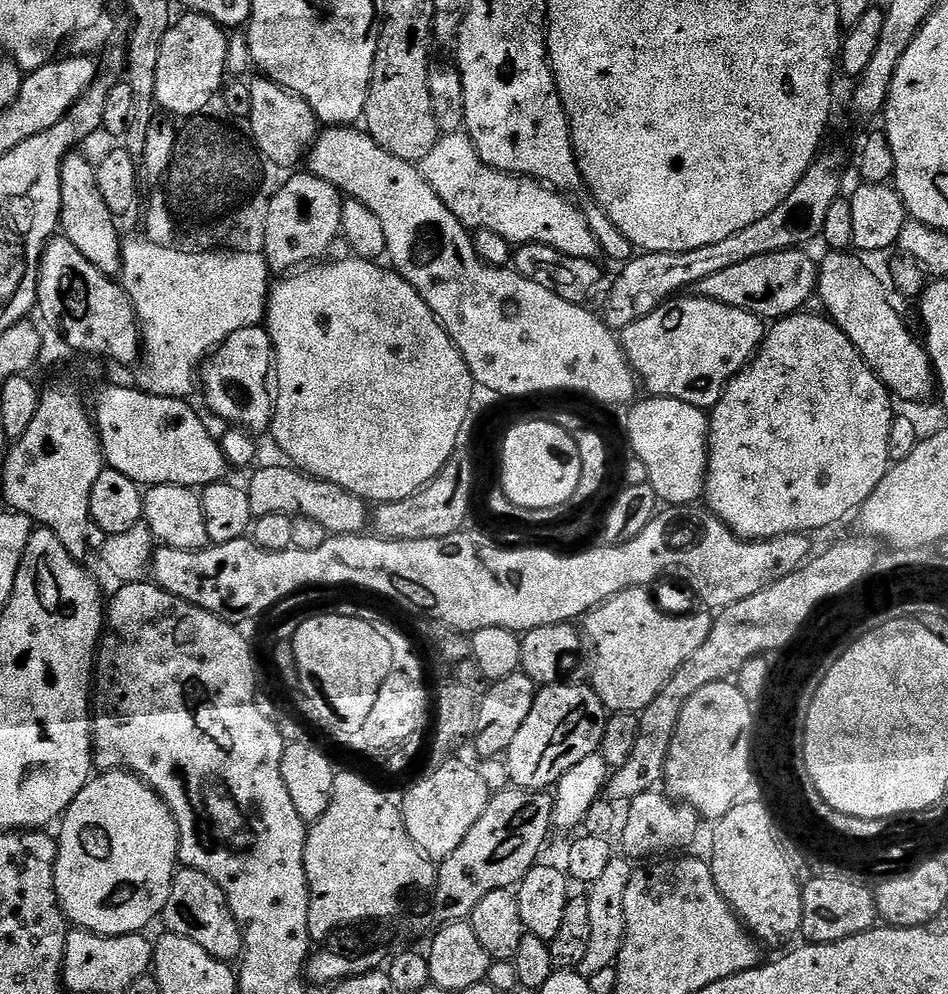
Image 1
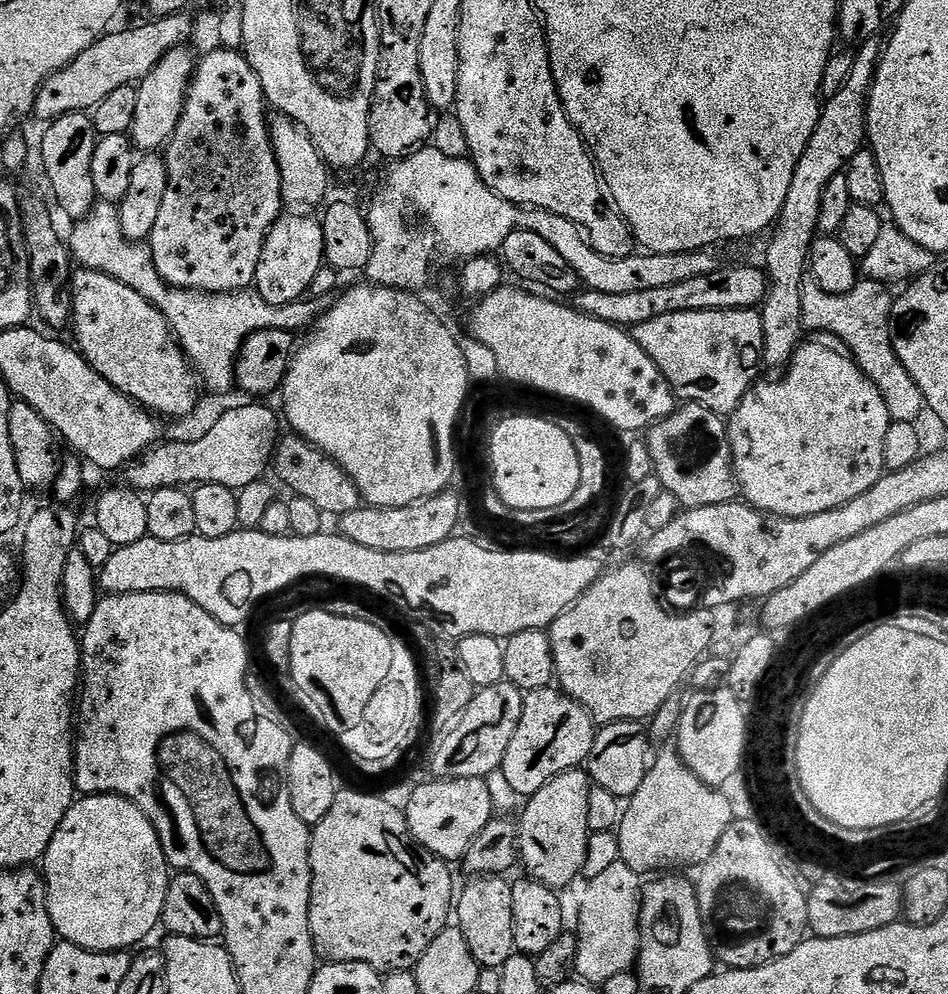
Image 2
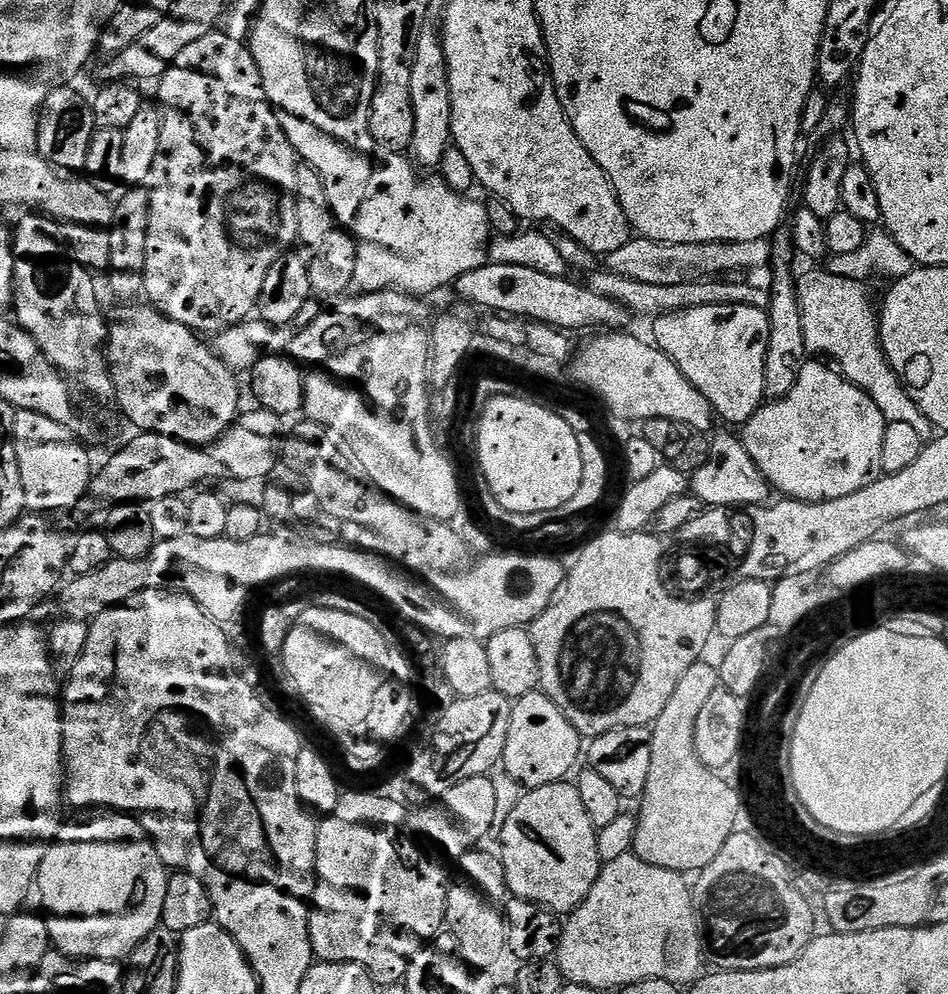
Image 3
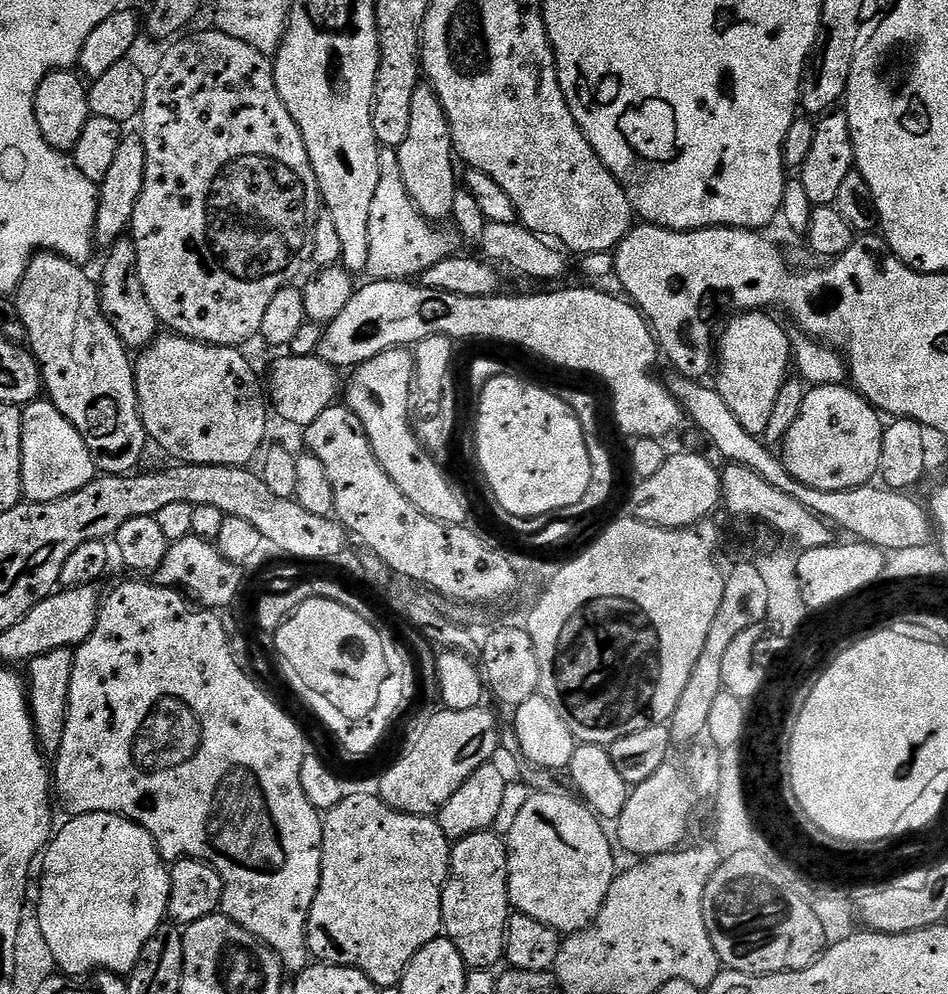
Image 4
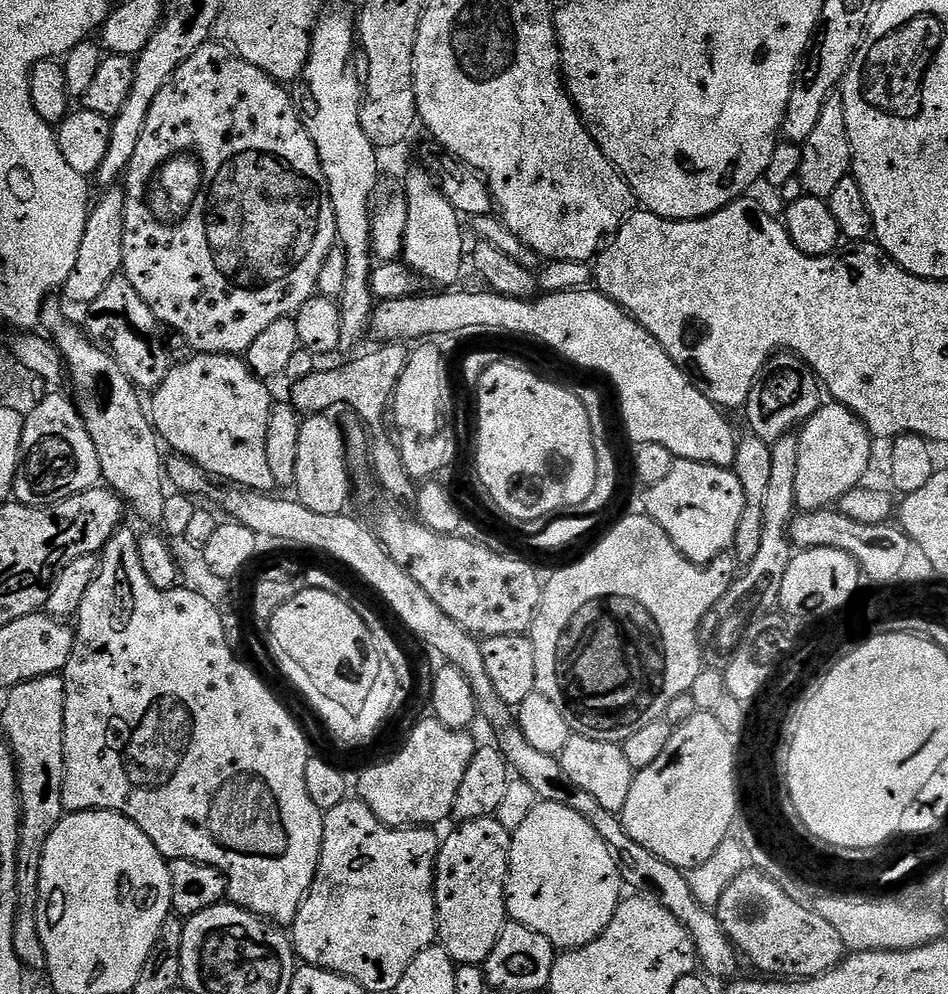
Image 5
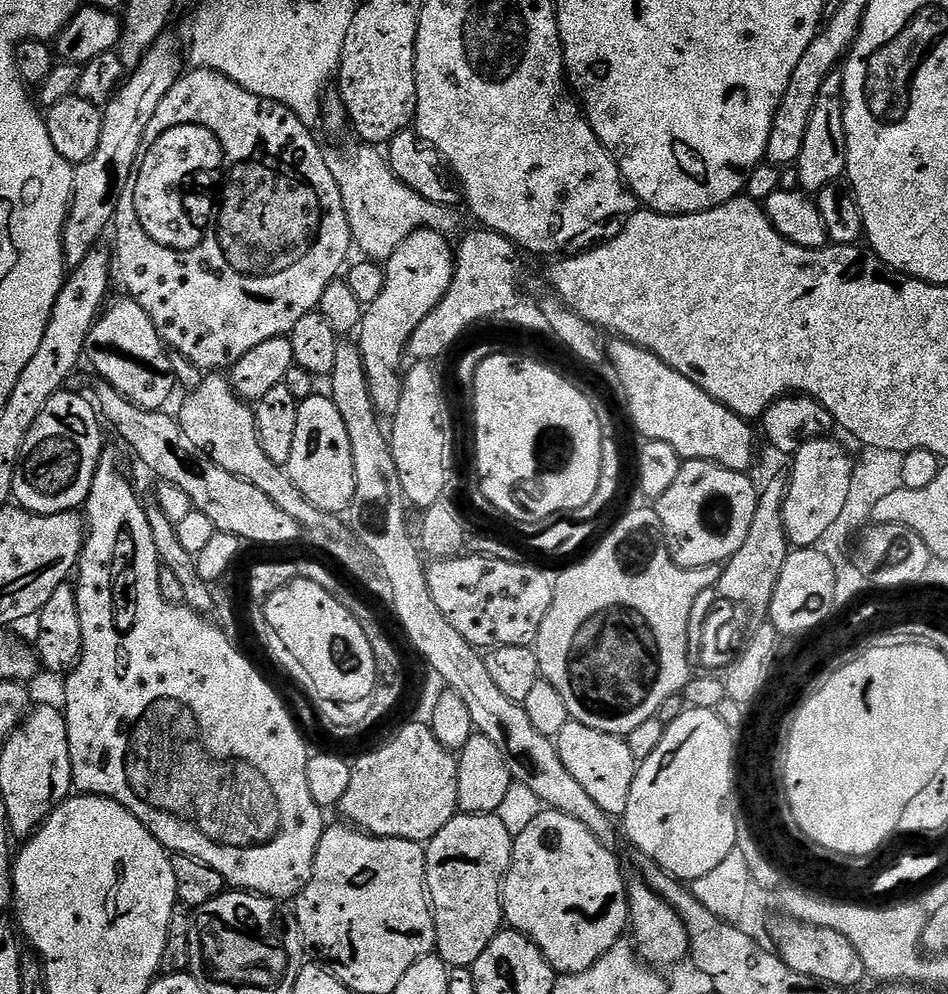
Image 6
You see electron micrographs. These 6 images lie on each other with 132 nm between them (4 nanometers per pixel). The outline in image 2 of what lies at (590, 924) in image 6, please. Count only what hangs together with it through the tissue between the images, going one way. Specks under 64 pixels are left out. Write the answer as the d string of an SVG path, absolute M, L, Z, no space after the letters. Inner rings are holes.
M573 770L558 774L542 790L538 790L530 797L527 797L528 804L519 813L518 819L518 860L529 877L534 880L541 880L543 884L549 884L551 888L563 889L563 884L568 884L577 875L584 871L586 862L586 850L588 849L588 823L586 822L586 806L588 805L588 789L590 781L587 771Z

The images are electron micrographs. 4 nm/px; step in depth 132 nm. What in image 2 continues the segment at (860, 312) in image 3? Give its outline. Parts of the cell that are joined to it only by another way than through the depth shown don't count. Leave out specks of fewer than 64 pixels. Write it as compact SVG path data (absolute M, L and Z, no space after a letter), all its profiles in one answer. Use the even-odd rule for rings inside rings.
M808 274L805 275L802 286L802 318L809 333L829 332L830 335L837 336L841 340L839 343L884 395L886 410L893 421L910 423L918 418L926 405L922 390L918 390L918 382L910 378L906 366L902 366L892 345L894 329L890 317L894 296L889 290L888 284L866 278L857 281L855 287L846 293L830 294Z

